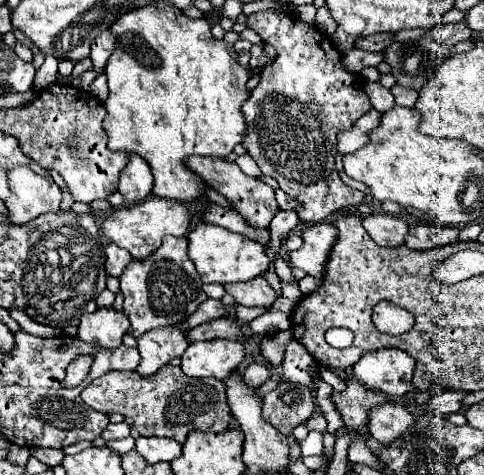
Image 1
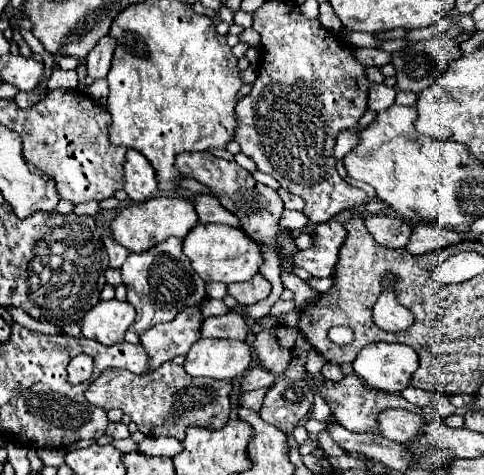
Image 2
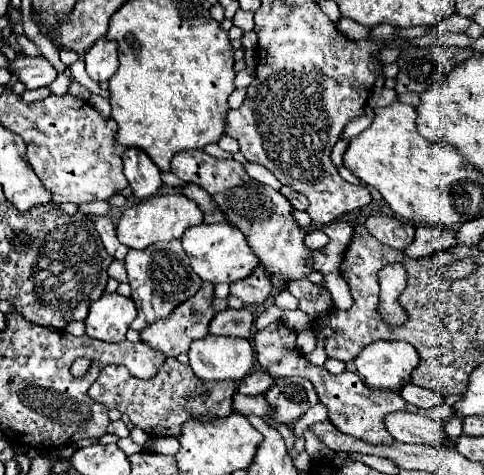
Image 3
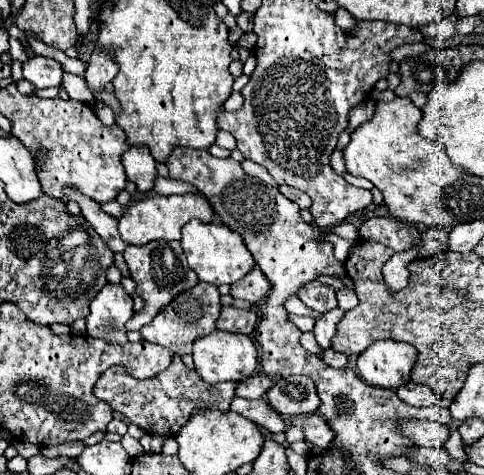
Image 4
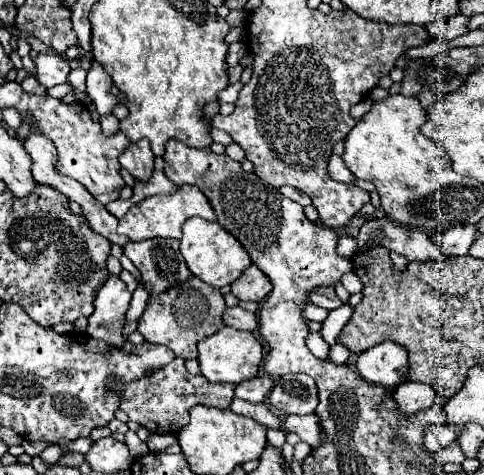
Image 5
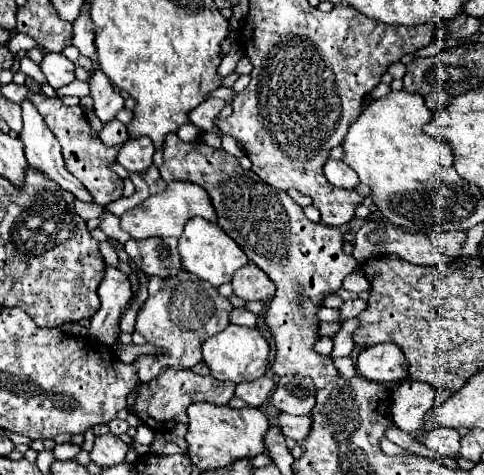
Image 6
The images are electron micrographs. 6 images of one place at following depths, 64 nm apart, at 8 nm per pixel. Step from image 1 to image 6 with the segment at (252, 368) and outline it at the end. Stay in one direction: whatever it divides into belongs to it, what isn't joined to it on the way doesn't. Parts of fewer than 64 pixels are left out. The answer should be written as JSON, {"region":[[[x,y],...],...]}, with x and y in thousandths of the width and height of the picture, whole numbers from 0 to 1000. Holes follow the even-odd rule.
{"region":[[[541,792],[533,800],[521,800],[521,804],[500,804],[488,813],[488,834],[500,838],[504,846],[512,846],[517,855],[541,855],[554,834],[562,829],[566,821],[566,800],[558,792]]]}

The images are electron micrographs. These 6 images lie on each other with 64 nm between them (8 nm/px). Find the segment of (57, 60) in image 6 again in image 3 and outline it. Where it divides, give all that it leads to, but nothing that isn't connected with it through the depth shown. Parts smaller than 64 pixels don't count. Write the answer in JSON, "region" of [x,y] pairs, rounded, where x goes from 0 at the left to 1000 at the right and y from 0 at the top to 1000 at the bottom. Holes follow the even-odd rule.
{"region":[[[37,118],[17,131],[17,147],[25,160],[33,160],[58,189],[99,181],[116,164],[116,147],[107,135],[91,122],[66,122],[66,118]]]}

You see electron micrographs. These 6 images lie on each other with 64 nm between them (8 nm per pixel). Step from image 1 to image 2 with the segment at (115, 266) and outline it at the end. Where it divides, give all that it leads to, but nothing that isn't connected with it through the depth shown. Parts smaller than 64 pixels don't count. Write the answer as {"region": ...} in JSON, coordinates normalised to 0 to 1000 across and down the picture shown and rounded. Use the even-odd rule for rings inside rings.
{"region":[[[215,501],[215,518],[227,539],[227,564],[248,564],[269,531],[256,518],[248,518],[236,501]]]}

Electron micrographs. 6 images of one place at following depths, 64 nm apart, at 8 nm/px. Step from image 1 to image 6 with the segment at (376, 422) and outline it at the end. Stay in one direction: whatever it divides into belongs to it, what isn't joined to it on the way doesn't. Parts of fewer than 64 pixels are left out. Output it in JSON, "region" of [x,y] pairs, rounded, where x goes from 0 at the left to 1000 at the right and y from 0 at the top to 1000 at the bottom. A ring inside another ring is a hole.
{"region":[[[897,901],[880,914],[880,939],[905,956],[946,956],[950,914],[934,901]]]}

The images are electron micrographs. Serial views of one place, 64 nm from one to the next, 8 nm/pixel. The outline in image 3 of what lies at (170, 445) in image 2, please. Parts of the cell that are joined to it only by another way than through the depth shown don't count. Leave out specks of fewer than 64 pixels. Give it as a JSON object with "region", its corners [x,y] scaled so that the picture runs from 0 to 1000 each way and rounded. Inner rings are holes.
{"region":[[[314,922],[306,939],[298,939],[302,952],[318,952],[318,956],[364,956],[372,947],[372,931],[368,922]]]}

